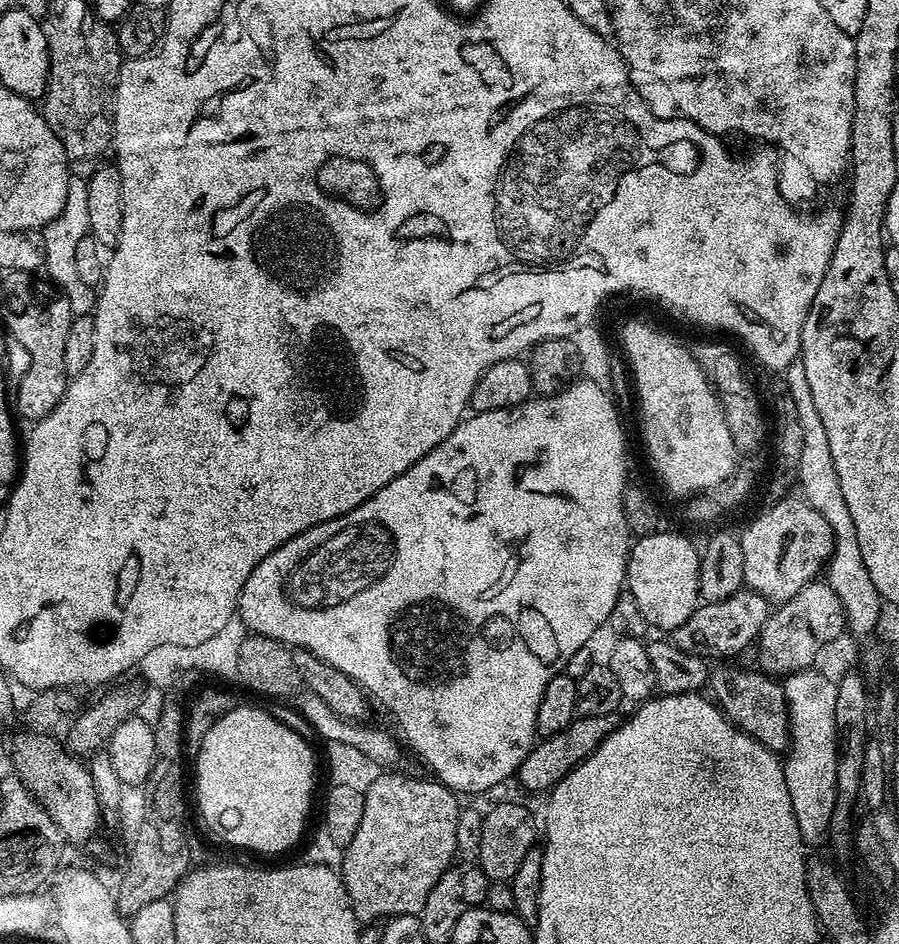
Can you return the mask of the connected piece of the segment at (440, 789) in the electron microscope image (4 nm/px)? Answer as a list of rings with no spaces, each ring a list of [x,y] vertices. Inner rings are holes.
[[[388,770],[364,791],[362,822],[358,834],[343,849],[344,861],[338,864],[338,871],[344,878],[344,885],[356,918],[361,925],[368,926],[377,920],[383,922],[394,916],[414,916],[426,906],[430,890],[438,878],[453,867],[456,857],[455,828],[462,809],[457,793],[435,779],[415,780],[412,776],[399,776],[399,771]]]

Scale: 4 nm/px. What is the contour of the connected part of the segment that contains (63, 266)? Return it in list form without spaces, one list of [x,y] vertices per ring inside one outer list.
[[[73,175],[66,186],[66,204],[62,206],[62,214],[58,214],[52,220],[47,221],[42,228],[44,245],[46,246],[44,268],[47,279],[51,280],[64,293],[66,302],[70,302],[73,317],[95,313],[98,295],[96,288],[86,286],[86,282],[82,282],[82,278],[78,278],[78,270],[74,263],[74,253],[78,242],[82,242],[82,238],[89,235],[90,205],[86,199],[87,189],[87,179]]]

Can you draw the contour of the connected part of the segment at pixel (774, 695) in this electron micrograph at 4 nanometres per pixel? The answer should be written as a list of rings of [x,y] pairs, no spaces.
[[[736,662],[717,664],[720,665],[717,668],[715,665],[710,672],[710,689],[720,711],[747,736],[762,742],[771,752],[783,753],[790,744],[788,700],[784,697],[783,683],[755,667],[739,668]]]

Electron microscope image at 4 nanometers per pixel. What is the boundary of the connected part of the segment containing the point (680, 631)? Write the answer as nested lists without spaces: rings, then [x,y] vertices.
[[[741,590],[730,598],[713,604],[701,603],[686,618],[682,626],[678,626],[671,633],[672,643],[678,645],[684,652],[694,656],[713,658],[736,658],[743,648],[753,647],[754,641],[759,637],[762,626],[770,615],[769,601],[751,590]]]

